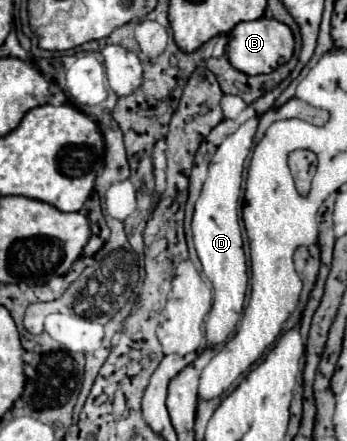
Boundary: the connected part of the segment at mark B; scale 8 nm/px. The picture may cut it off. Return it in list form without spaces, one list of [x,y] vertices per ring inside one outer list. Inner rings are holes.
[[[260,17],[256,21],[246,21],[238,23],[230,33],[228,33],[228,45],[226,45],[226,55],[234,67],[246,75],[260,75],[260,73],[270,73],[278,69],[280,65],[288,63],[294,53],[294,35],[288,25],[276,21],[276,19],[266,19]]]

